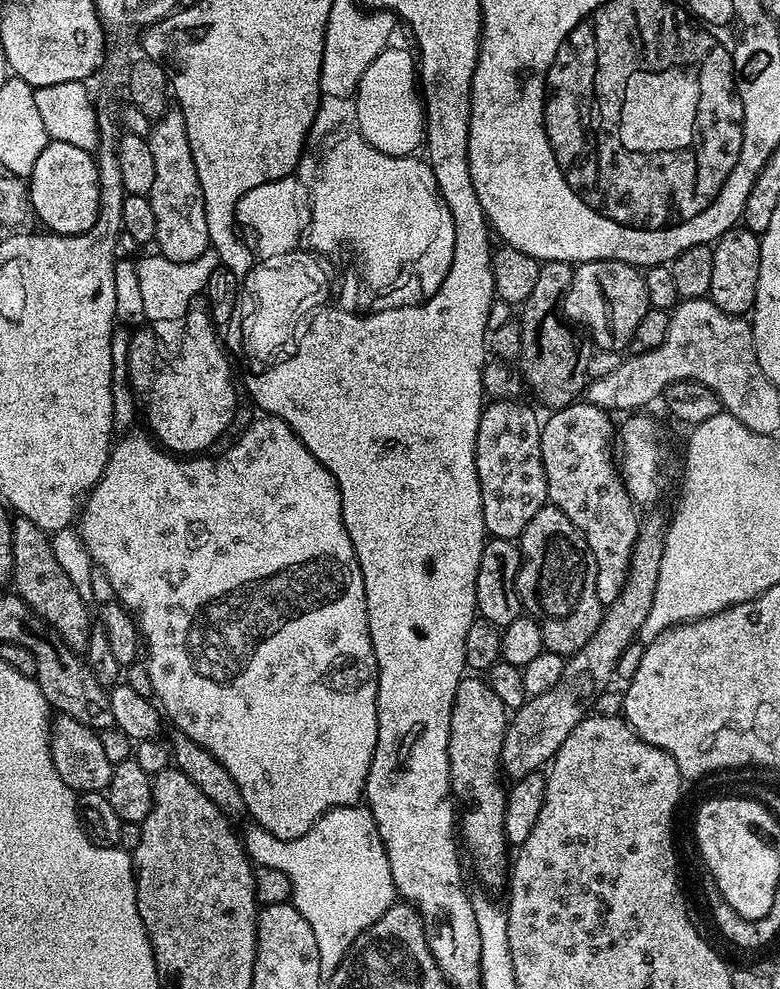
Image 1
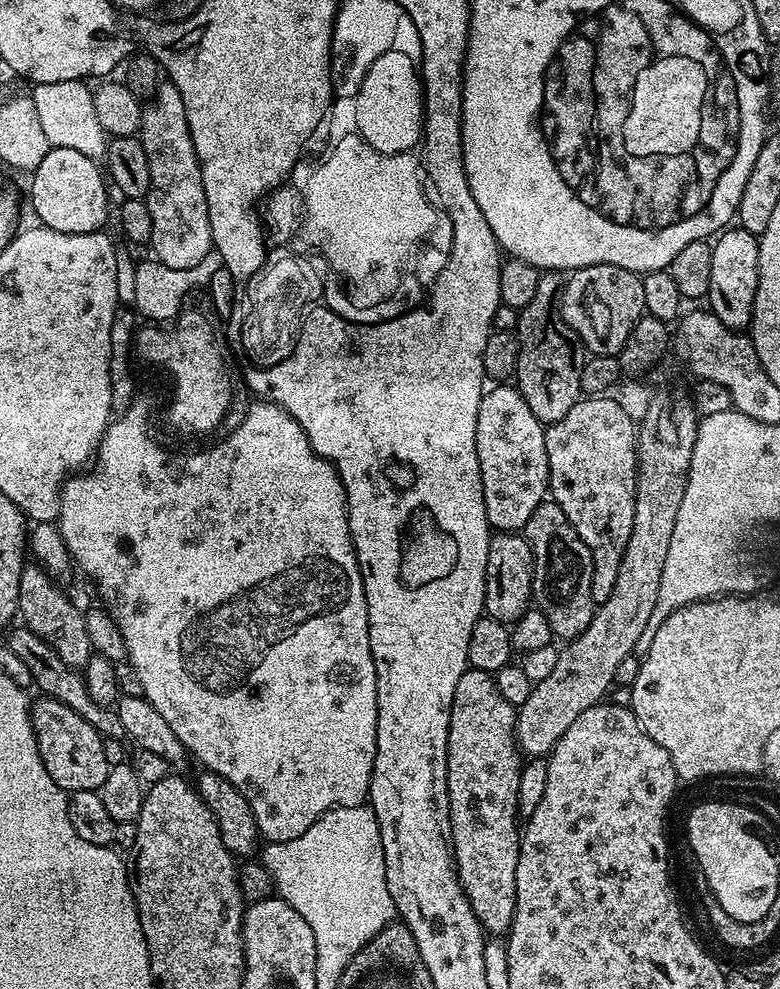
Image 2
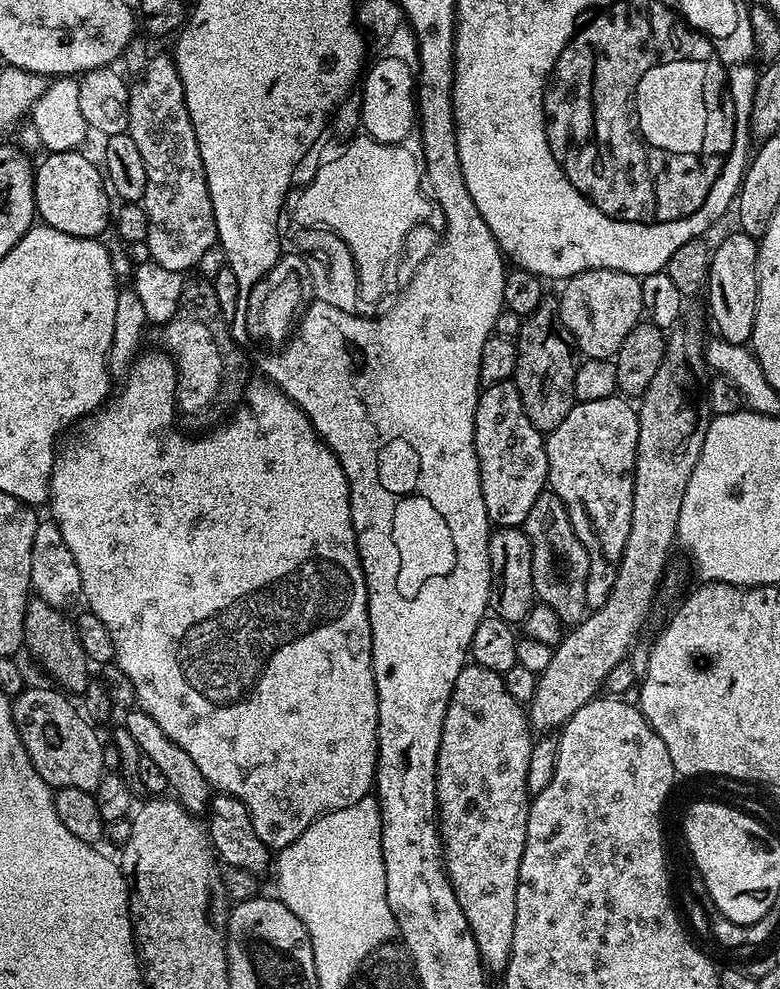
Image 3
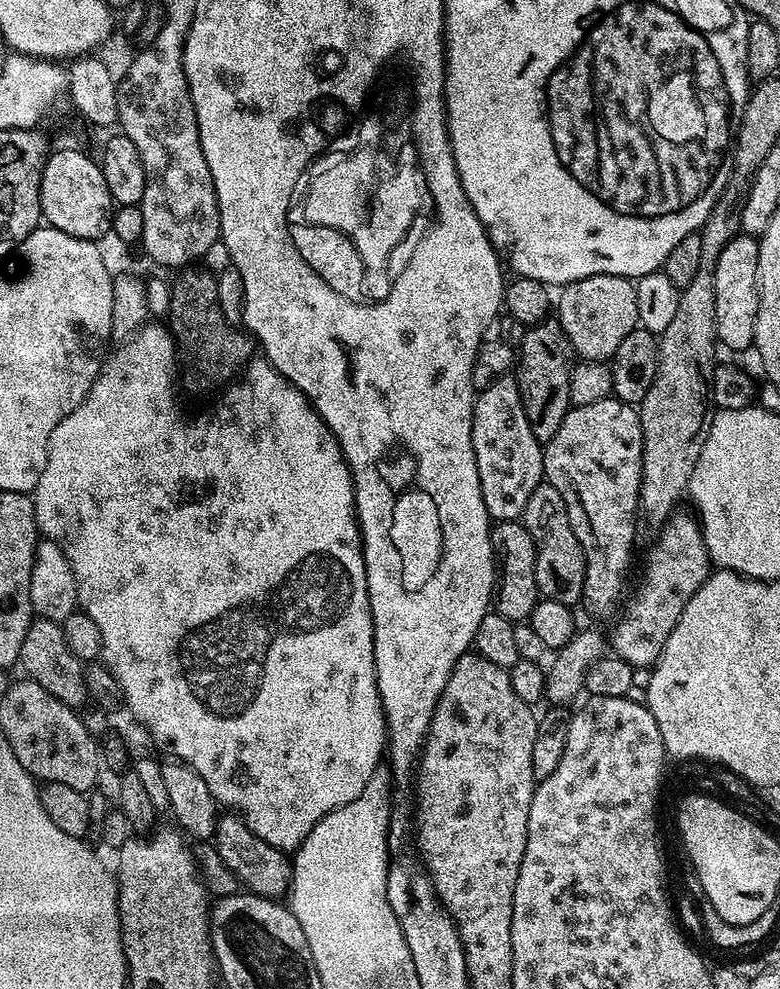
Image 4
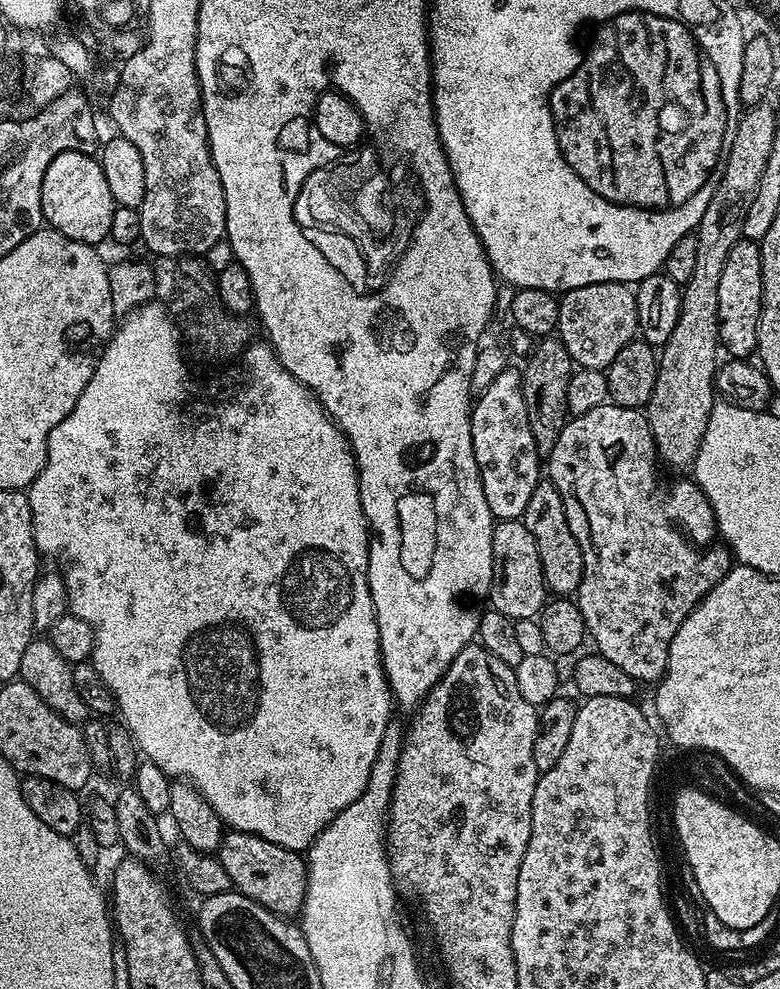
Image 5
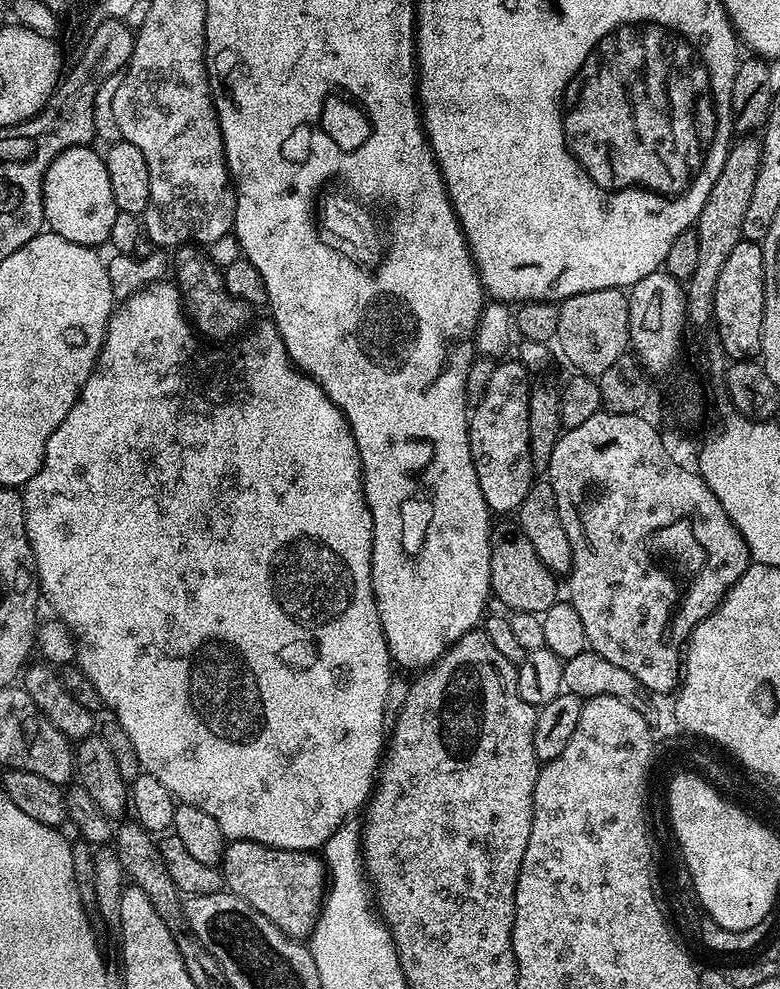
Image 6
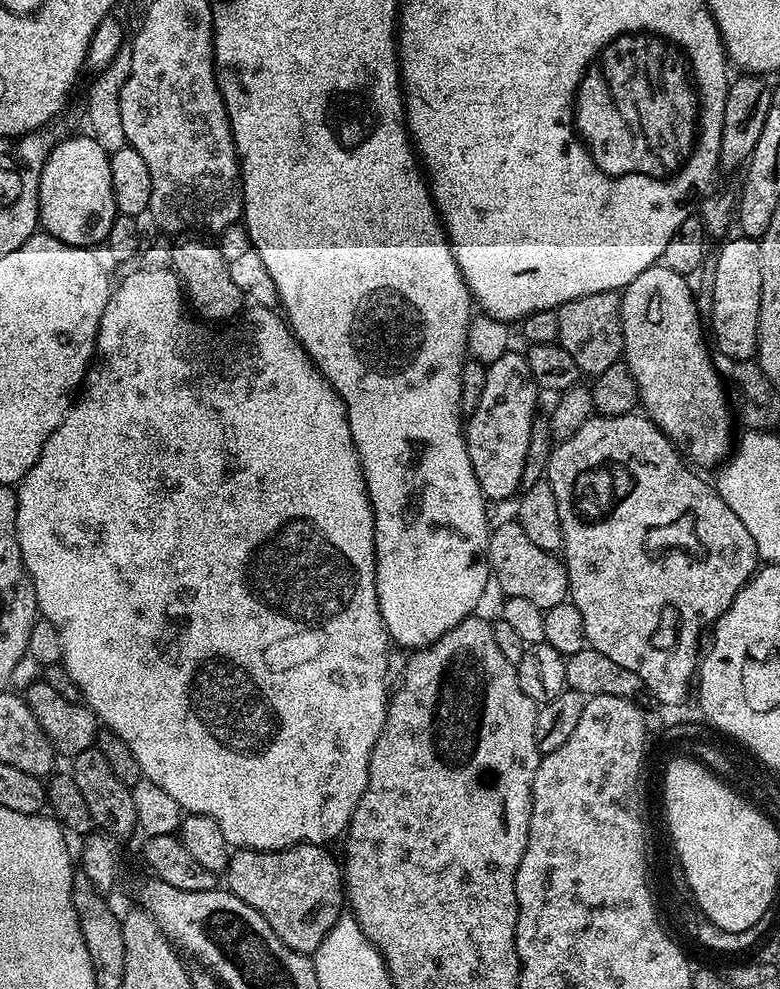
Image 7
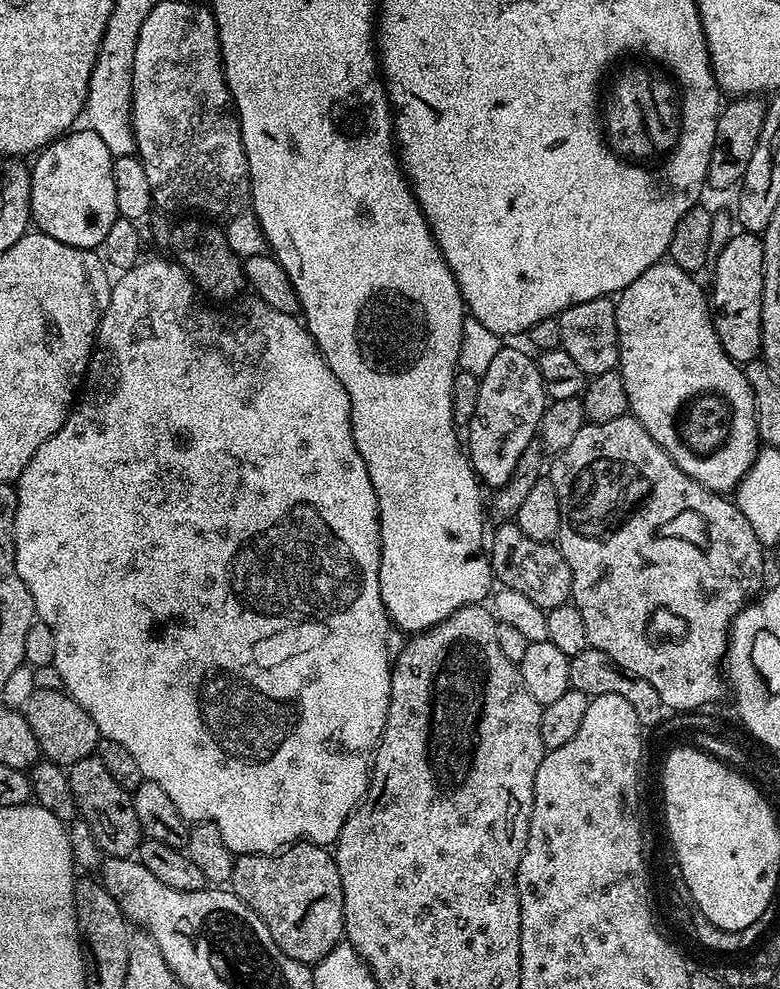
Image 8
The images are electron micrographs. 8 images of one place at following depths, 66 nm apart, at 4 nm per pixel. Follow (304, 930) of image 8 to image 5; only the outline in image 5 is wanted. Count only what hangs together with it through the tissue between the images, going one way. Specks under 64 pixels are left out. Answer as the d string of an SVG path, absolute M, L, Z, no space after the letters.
M228 830L220 843L218 859L222 862L222 870L230 874L235 891L258 902L276 916L292 918L303 909L308 873L305 857L301 853L274 846L274 842L266 842L249 832Z

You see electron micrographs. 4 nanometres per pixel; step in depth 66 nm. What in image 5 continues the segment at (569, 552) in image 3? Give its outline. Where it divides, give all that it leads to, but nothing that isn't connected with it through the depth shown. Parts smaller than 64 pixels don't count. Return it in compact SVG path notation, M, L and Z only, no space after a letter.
M541 479L540 484L534 486L534 494L530 494L530 502L526 502L522 519L526 530L534 534L538 558L542 558L542 574L549 593L556 598L571 597L580 589L584 577L582 550L578 546L578 538L574 538L574 530L570 530L570 522L566 522L562 494L558 494L551 480Z

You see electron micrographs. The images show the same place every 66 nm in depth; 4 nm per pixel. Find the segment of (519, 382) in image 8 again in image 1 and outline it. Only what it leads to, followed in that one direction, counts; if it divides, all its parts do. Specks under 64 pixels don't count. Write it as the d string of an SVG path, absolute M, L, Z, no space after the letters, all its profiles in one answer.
M493 399L480 413L476 469L485 533L497 540L515 541L526 530L526 522L530 522L549 499L540 449L541 417L536 417L534 409L512 399Z

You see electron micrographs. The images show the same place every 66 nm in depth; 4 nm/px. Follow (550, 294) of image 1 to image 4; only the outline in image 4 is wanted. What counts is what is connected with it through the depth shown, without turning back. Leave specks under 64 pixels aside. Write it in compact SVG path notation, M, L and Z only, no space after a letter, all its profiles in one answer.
M545 318L527 329L518 345L518 363L514 368L516 383L520 386L522 406L534 430L534 438L547 442L558 434L558 426L566 418L571 405L570 378L574 365L574 353L566 330L562 330L559 319Z

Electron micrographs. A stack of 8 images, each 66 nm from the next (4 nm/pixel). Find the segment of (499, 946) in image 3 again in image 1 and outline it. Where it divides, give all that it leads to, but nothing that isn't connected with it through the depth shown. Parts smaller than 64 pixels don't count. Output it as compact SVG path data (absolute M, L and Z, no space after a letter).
M469 678L461 679L458 690L454 694L454 702L452 703L452 717L450 718L450 734L448 735L448 765L450 766L450 774L452 775L452 795L457 801L460 800L465 804L464 812L462 808L462 815L458 820L458 832L462 837L462 844L468 847L468 852L472 855L472 864L476 867L476 872L480 875L480 880L486 887L498 887L503 885L506 880L506 873L510 868L510 845L506 834L504 833L504 819L506 818L506 802L508 801L508 793L505 785L500 785L502 781L502 769L500 767L500 755L502 754L502 742L504 741L504 735L508 729L508 721L510 719L509 709L502 706L501 700L499 700L494 694L494 690L490 690L487 679L484 678L472 678L476 680L468 680Z

